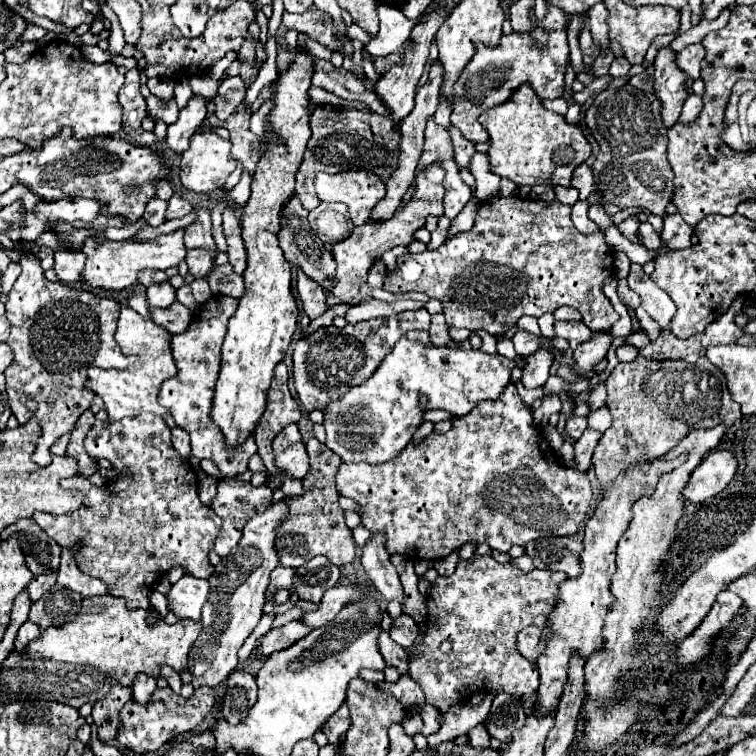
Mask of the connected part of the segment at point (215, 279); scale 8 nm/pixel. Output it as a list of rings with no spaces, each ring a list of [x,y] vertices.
[[[229,264],[213,268],[211,274],[207,276],[207,282],[209,282],[213,294],[225,294],[225,296],[241,298],[243,290],[245,290],[243,278],[239,274],[235,274]]]

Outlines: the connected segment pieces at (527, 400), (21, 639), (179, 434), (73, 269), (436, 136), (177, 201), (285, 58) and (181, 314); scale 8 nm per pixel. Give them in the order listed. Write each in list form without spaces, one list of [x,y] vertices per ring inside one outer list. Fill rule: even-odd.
[[[520,381],[516,383],[516,388],[518,390],[518,393],[523,401],[523,403],[531,409],[532,404],[535,400],[539,399],[543,395],[544,386],[541,386],[539,388],[536,388],[534,390],[526,390],[523,392],[523,385]]]
[[[27,620],[21,628],[19,628],[19,632],[17,632],[17,636],[15,636],[15,650],[23,650],[31,640],[35,640],[37,636],[39,636],[41,632],[39,632],[39,626],[35,626],[31,620]]]
[[[175,426],[173,430],[171,430],[171,442],[173,442],[173,448],[183,456],[183,458],[187,458],[189,454],[191,454],[191,448],[189,448],[189,436],[179,428],[179,426]]]
[[[55,250],[55,264],[53,270],[57,274],[57,280],[63,284],[73,284],[79,282],[81,268],[85,266],[85,256],[81,252],[65,252],[65,250]]]
[[[433,116],[427,120],[427,128],[425,128],[425,146],[423,146],[423,154],[419,158],[417,164],[417,172],[427,168],[429,164],[433,164],[435,160],[451,160],[453,158],[453,146],[449,142],[449,134],[443,126],[435,124]]]
[[[173,196],[169,202],[167,202],[167,210],[165,210],[165,220],[173,220],[173,218],[181,218],[185,214],[191,212],[191,204],[181,198],[181,196]]]
[[[277,45],[277,68],[279,68],[279,72],[285,72],[287,68],[289,68],[289,64],[293,62],[293,58],[295,58],[295,54],[297,54],[297,50],[285,50],[280,45]]]
[[[173,302],[169,308],[153,308],[149,306],[149,312],[151,312],[151,318],[163,326],[165,330],[169,330],[171,334],[181,334],[187,330],[187,326],[191,324],[193,320],[193,314],[187,306],[183,306],[181,302]]]

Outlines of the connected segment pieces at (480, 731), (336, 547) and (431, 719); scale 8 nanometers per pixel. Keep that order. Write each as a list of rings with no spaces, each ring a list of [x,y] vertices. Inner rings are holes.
[[[477,724],[475,728],[471,728],[467,736],[469,736],[469,744],[477,746],[477,748],[487,748],[489,742],[491,742],[491,738],[487,734],[487,728],[483,724]]]
[[[311,438],[307,442],[307,454],[311,468],[307,476],[303,478],[303,496],[287,498],[289,504],[289,518],[279,526],[277,530],[277,552],[283,566],[299,568],[305,566],[307,560],[315,556],[327,556],[335,566],[343,566],[353,562],[355,558],[355,542],[351,536],[351,530],[345,526],[343,510],[339,508],[339,492],[335,488],[335,474],[341,466],[341,458],[333,454],[325,444],[321,444],[317,438]]]
[[[425,706],[423,710],[421,710],[421,718],[423,718],[423,730],[421,730],[421,734],[423,736],[429,736],[429,734],[435,734],[437,730],[439,730],[439,726],[441,726],[441,722],[439,722],[439,710],[435,710],[435,706]]]

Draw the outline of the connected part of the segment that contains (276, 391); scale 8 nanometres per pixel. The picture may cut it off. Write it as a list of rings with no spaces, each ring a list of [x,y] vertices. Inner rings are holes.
[[[279,362],[275,368],[275,378],[271,382],[271,390],[267,392],[267,410],[263,412],[263,418],[259,420],[259,426],[255,428],[255,440],[259,446],[259,456],[267,468],[267,474],[279,474],[279,468],[275,466],[275,454],[271,450],[273,438],[291,422],[299,422],[301,408],[295,402],[295,398],[289,392],[287,386],[289,374],[287,366]]]

